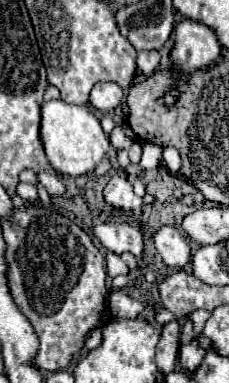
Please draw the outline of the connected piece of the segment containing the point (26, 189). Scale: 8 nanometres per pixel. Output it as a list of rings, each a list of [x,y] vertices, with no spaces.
[[[20,182],[16,192],[18,192],[18,196],[20,196],[22,200],[26,200],[26,202],[36,202],[36,200],[38,200],[38,190],[36,190],[36,186],[32,186],[32,184]]]

